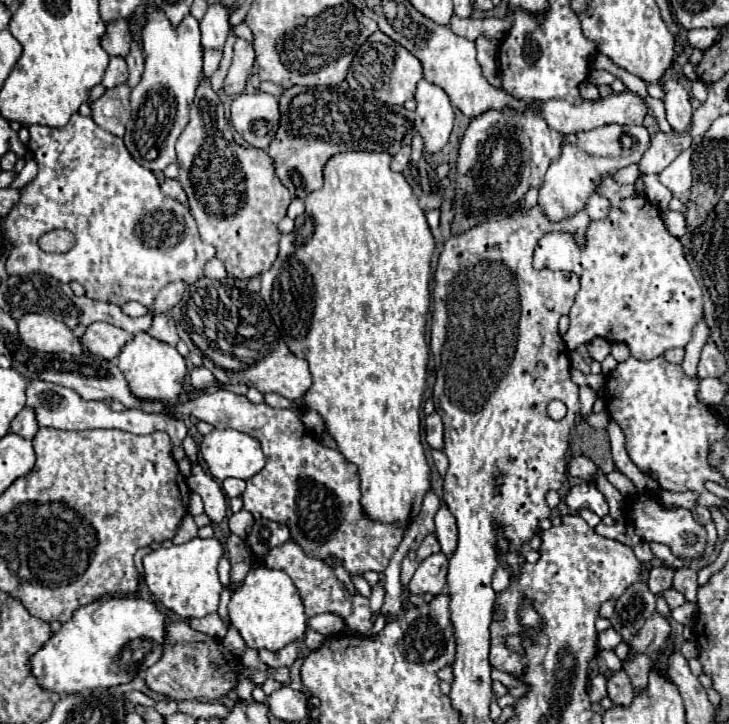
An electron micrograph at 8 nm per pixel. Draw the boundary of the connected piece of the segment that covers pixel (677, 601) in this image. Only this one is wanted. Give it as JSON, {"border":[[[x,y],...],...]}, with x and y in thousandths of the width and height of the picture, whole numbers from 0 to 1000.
{"border":[[[920,811],[920,814],[912,814],[912,816],[907,819],[907,822],[909,822],[909,827],[915,830],[918,841],[926,841],[926,838],[934,838],[934,836],[940,833],[940,825],[937,825],[937,822],[934,822],[934,819],[929,816],[929,814],[923,814],[923,811]]]}

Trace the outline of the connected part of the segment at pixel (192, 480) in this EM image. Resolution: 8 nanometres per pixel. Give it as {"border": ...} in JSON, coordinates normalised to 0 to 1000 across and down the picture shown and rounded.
{"border":[[[262,640],[262,653],[257,659],[257,667],[262,678],[273,681],[278,695],[281,695],[281,709],[292,722],[303,722],[311,711],[311,689],[309,681],[289,656],[278,651],[273,640]]]}

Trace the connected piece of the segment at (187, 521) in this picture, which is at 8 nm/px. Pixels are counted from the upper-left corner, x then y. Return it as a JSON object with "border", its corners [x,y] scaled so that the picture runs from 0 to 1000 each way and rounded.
{"border":[[[257,709],[257,711],[251,714],[251,722],[248,722],[243,739],[237,742],[237,750],[254,750],[254,747],[259,747],[259,744],[267,744],[267,742],[270,742],[270,733],[273,733],[273,728],[267,725],[262,709]]]}

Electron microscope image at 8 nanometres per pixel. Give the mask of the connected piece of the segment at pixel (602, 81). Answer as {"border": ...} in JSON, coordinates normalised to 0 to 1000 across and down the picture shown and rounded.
{"border":[[[812,97],[807,112],[815,117],[837,117],[844,110],[844,106],[829,97]]]}

